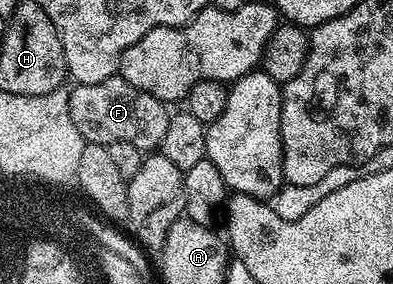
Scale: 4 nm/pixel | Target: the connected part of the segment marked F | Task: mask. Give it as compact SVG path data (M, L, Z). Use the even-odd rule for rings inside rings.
M119 75L102 83L76 85L68 94L68 102L74 127L78 127L85 142L93 145L134 143L141 151L156 151L166 135L169 106L146 91L138 91L138 87L126 83Z

